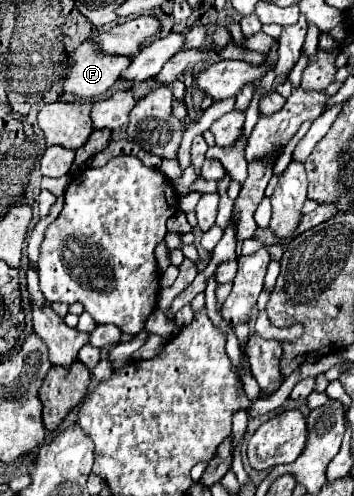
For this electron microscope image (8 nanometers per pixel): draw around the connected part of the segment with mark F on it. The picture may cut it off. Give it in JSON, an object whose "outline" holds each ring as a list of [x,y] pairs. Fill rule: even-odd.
{"outline":[[[84,41],[74,51],[74,63],[66,75],[64,91],[82,99],[100,97],[120,79],[126,65],[130,65],[130,57],[98,53],[94,41]]]}

